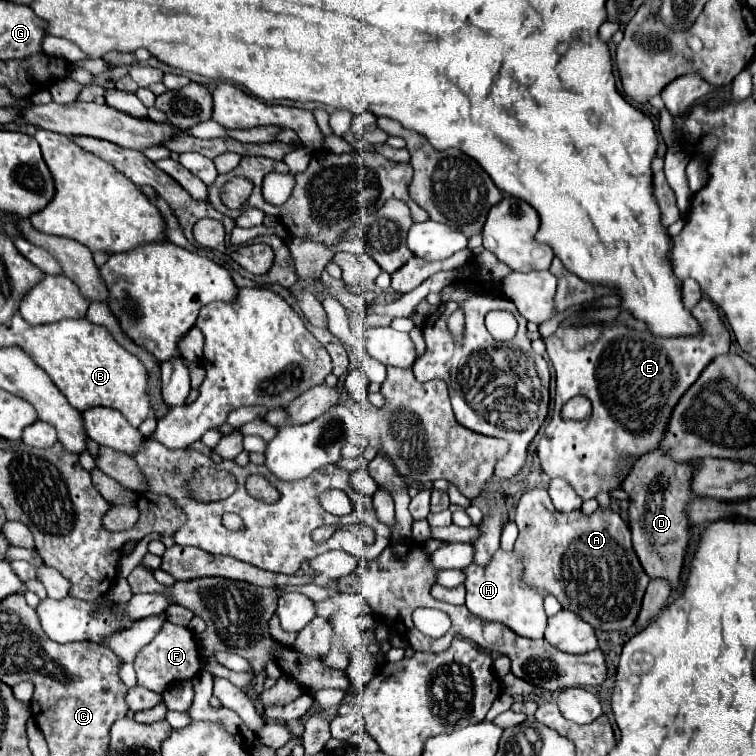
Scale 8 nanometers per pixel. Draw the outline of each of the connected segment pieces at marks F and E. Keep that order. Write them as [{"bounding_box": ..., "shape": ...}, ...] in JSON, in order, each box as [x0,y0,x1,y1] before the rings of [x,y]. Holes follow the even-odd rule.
[{"bounding_box":[134,622,202,692],"shape":[[[164,622],[162,630],[156,634],[156,638],[142,648],[142,652],[134,660],[134,670],[138,676],[138,684],[142,688],[148,688],[152,692],[164,692],[164,688],[174,680],[190,680],[200,672],[202,658],[198,654],[198,644],[194,640],[194,634],[184,628],[170,622]]]},{"bounding_box":[538,298,730,500],"shape":[[[702,298],[692,310],[692,314],[702,324],[700,336],[658,338],[646,330],[638,332],[622,324],[606,326],[588,322],[580,324],[580,328],[560,326],[550,338],[544,340],[548,356],[556,370],[556,400],[552,420],[538,442],[538,458],[550,478],[566,478],[582,500],[596,498],[598,492],[610,492],[612,488],[620,488],[616,470],[622,456],[648,454],[660,444],[668,426],[670,412],[682,392],[686,392],[698,380],[700,372],[710,364],[714,356],[726,354],[730,348],[730,334],[720,320],[718,308],[708,298]],[[574,396],[584,396],[590,400],[592,414],[586,420],[564,420],[560,416],[562,406]]]}]

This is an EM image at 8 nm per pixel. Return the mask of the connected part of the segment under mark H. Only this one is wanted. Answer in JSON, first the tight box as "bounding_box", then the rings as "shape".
{"bounding_box":[466,550,546,638],"shape":[[[498,550],[492,562],[486,568],[470,564],[466,574],[466,592],[468,592],[468,610],[474,612],[478,618],[488,622],[500,622],[508,626],[514,634],[524,638],[542,638],[546,630],[546,612],[542,606],[542,594],[534,588],[520,588],[524,566],[514,552]]]}

